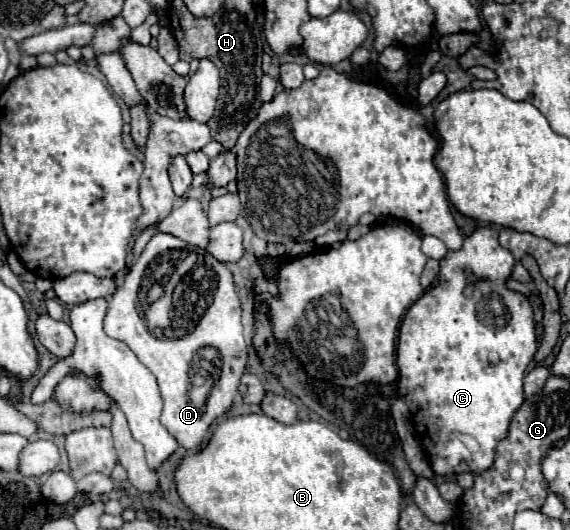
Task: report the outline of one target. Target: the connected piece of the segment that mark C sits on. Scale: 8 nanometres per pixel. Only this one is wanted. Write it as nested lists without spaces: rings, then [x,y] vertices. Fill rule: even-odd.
[[[482,226],[482,228],[476,228],[470,236],[464,238],[464,244],[460,250],[448,250],[448,254],[440,260],[440,278],[438,278],[438,284],[430,290],[426,290],[420,300],[416,300],[404,320],[402,320],[402,326],[400,326],[400,334],[398,334],[398,348],[396,348],[396,364],[398,364],[398,372],[400,372],[400,380],[398,380],[398,392],[400,392],[400,398],[406,402],[406,406],[410,408],[414,420],[418,424],[422,424],[426,428],[426,446],[432,454],[428,454],[432,460],[432,470],[436,474],[460,474],[460,472],[474,472],[474,474],[480,474],[484,470],[488,470],[494,462],[494,448],[496,444],[508,434],[508,424],[514,416],[514,412],[522,406],[524,402],[524,392],[522,392],[522,380],[524,380],[524,374],[526,374],[526,368],[536,352],[536,332],[534,332],[534,320],[532,320],[532,306],[528,302],[528,298],[520,292],[514,292],[506,286],[510,274],[512,274],[512,268],[514,268],[516,260],[514,256],[502,248],[498,244],[498,230],[496,228],[488,228],[488,226]],[[468,274],[474,274],[476,276],[476,282],[470,282],[468,280]],[[472,284],[472,294],[464,294],[466,286]]]

